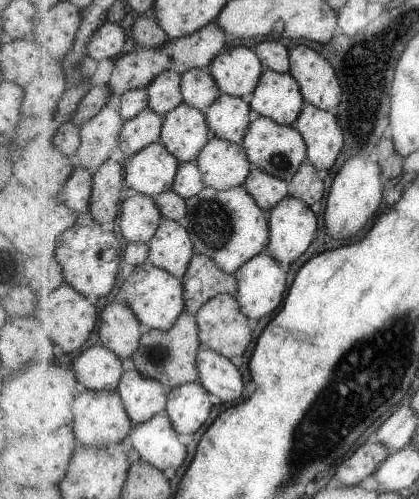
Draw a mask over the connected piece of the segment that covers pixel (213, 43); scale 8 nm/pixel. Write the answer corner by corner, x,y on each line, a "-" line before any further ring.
211,21
191,36
180,39
170,38
166,45
159,48
148,49
135,46
131,52
125,53
116,60
108,85
112,94
117,93
118,96
135,89
146,89
165,71
175,71
182,75
193,69
208,68
212,64
212,60
226,50
227,33
225,29
219,21

